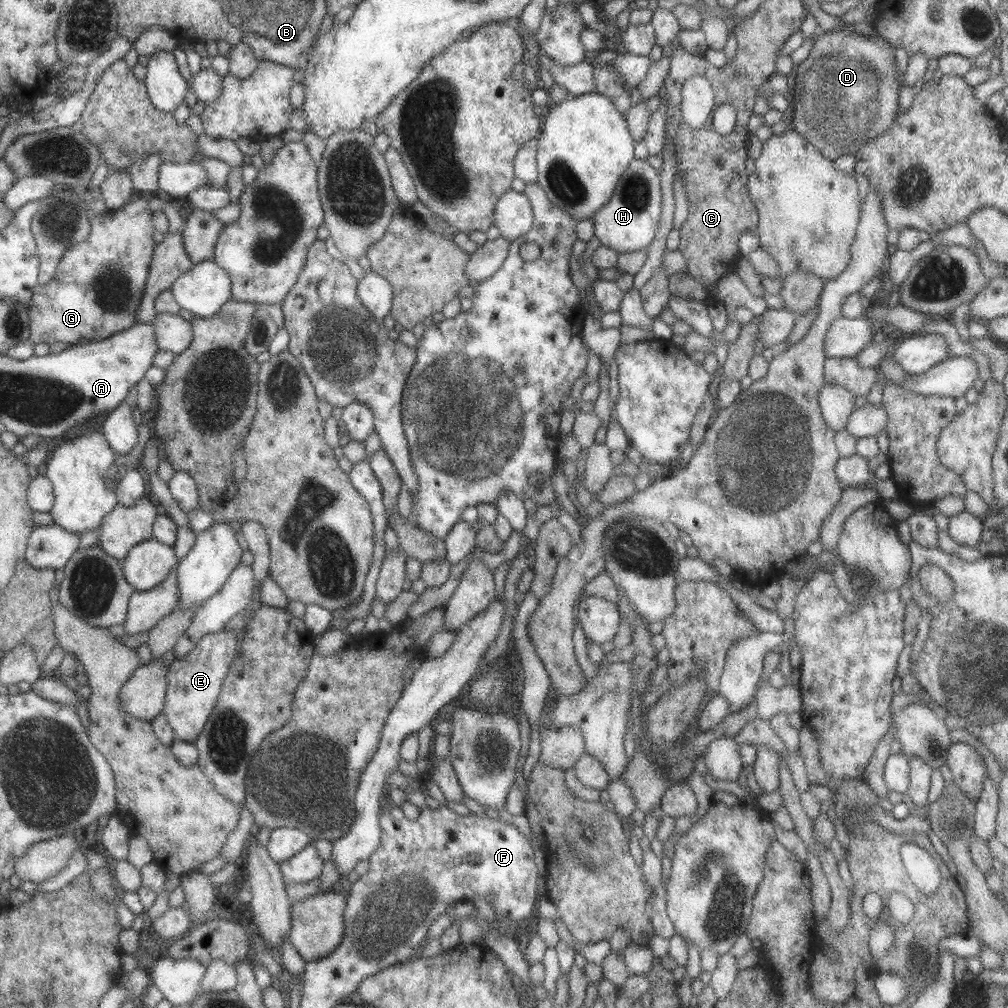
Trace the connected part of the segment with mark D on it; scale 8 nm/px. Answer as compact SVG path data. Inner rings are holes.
M850 30L819 32L809 58L796 64L796 85L789 93L794 110L794 130L813 144L824 156L834 160L846 153L856 155L857 150L873 138L888 130L899 112L899 90L894 48L880 36L864 37Z

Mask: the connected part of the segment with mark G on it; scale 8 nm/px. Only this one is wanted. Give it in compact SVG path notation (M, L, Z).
M149 198L133 199L124 208L110 210L92 219L93 230L84 242L74 245L62 258L55 279L37 287L31 304L32 335L34 344L64 342L70 347L92 340L110 338L139 323L139 312L145 299L151 275L151 266L157 251L154 241L154 216Z

